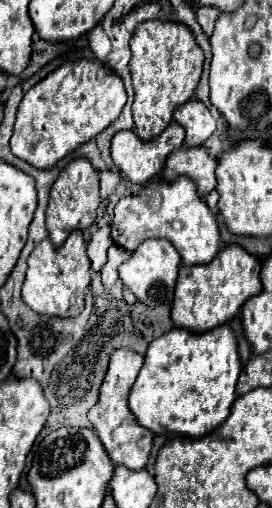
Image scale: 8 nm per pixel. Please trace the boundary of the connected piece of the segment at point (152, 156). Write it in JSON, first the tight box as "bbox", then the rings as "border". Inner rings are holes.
{"bbox":[111,122,185,184],"border":[[[171,122],[169,128],[165,128],[157,138],[153,138],[149,142],[139,140],[139,136],[133,130],[123,130],[123,132],[115,134],[111,140],[111,158],[113,158],[115,166],[125,174],[127,180],[131,180],[135,184],[145,184],[147,180],[151,180],[153,176],[157,176],[161,172],[167,156],[175,148],[183,146],[183,140],[185,140],[185,130],[177,122]]]}

